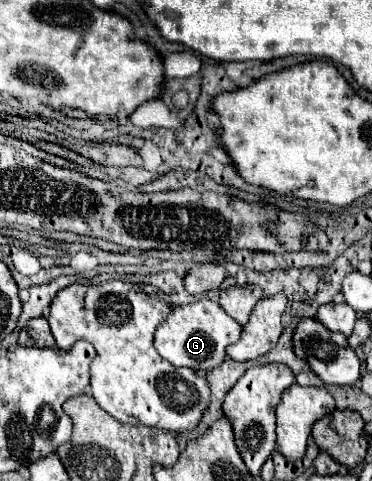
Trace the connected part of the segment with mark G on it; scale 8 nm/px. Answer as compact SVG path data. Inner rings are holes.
M202 298L198 302L172 308L168 318L154 332L154 348L160 352L160 356L170 360L172 366L186 366L206 372L226 358L226 346L236 342L240 338L240 332L242 326L230 318L220 308L220 304Z

